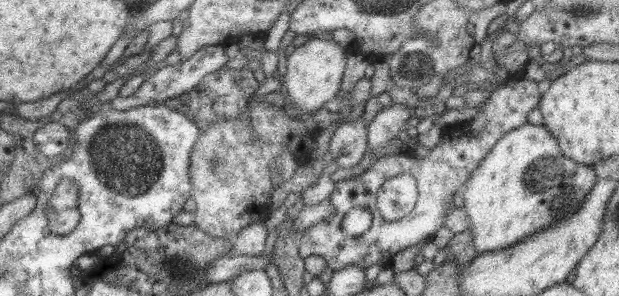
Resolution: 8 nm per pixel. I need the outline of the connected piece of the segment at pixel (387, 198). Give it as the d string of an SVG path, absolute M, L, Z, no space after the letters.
M387 180L378 188L377 211L384 220L397 221L412 212L416 198L414 186L408 180Z

